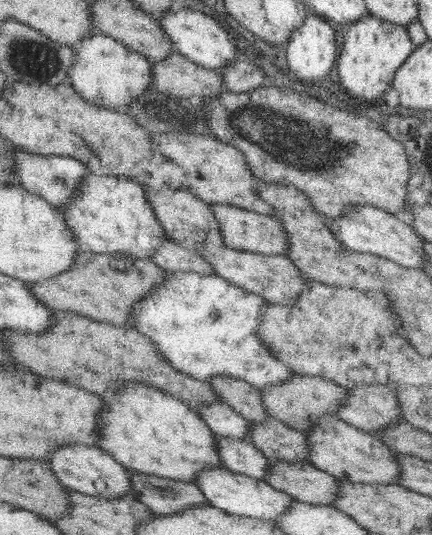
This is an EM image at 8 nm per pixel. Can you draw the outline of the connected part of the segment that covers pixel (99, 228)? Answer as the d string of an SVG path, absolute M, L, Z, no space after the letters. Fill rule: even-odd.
M85 175L76 198L61 208L81 248L94 253L121 252L134 258L148 258L168 238L147 201L147 187L124 176Z

